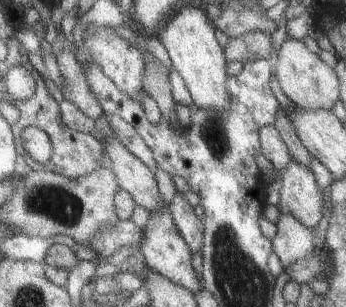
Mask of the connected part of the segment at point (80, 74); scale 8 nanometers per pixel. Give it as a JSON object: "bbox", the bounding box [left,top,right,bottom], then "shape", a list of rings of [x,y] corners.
{"bbox":[56,48,104,120],"shape":[[[65,48],[65,52],[56,57],[65,76],[65,88],[62,91],[65,98],[77,104],[77,108],[89,118],[99,120],[104,113],[103,107],[99,104],[97,96],[91,92],[85,70],[75,58],[75,54],[69,48]]]}

